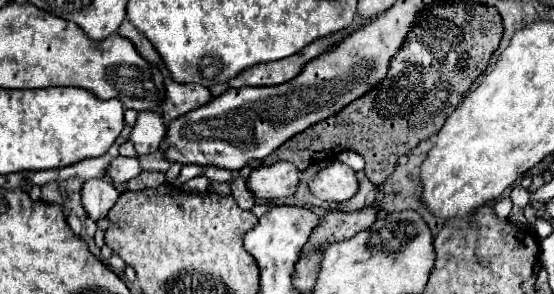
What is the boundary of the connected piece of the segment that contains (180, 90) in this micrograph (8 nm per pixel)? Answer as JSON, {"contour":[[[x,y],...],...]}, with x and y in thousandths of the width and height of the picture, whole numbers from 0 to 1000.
{"contour":[[[307,259],[296,265],[300,293],[300,333],[289,354],[289,388],[303,395],[307,408],[332,395],[336,381],[361,367],[365,354],[375,354],[383,340],[375,299],[365,286],[318,286]]]}

